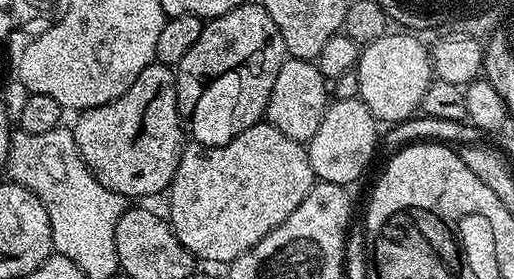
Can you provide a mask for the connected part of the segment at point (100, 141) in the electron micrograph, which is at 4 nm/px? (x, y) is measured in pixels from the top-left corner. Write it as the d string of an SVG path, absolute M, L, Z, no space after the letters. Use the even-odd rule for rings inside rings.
M156 62L147 66L119 98L107 102L103 106L86 108L76 117L77 125L71 131L79 146L79 154L85 165L95 174L107 190L126 198L132 196L157 196L166 191L175 178L175 170L181 161L183 147L183 125L181 112L177 108L177 74L170 65Z

